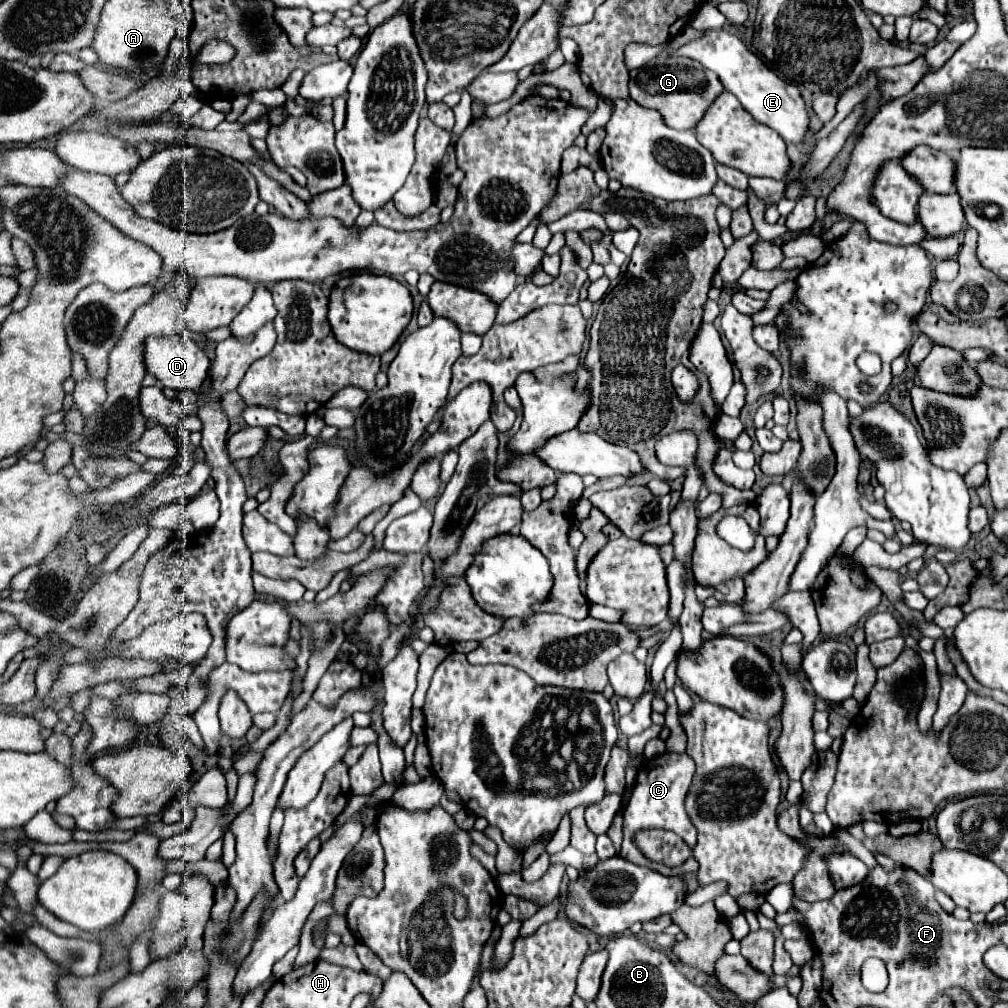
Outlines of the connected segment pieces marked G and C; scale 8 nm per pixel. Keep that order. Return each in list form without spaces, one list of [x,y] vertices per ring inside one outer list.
[[[688,57],[656,59],[640,69],[630,71],[630,97],[642,107],[658,109],[664,121],[674,129],[696,129],[712,101],[724,91],[714,71],[702,69],[702,65]]]
[[[662,753],[658,757],[652,757],[650,761],[646,759],[640,767],[638,767],[638,775],[636,775],[636,785],[630,793],[630,799],[624,807],[624,843],[622,843],[622,851],[620,855],[636,865],[644,865],[644,867],[650,867],[662,875],[686,875],[690,871],[698,871],[698,861],[694,861],[694,857],[686,859],[680,867],[676,869],[668,869],[666,865],[662,863],[656,863],[656,861],[650,861],[640,849],[638,845],[634,843],[634,835],[636,831],[640,829],[668,829],[668,831],[674,831],[676,835],[680,835],[680,839],[684,839],[684,843],[688,843],[690,849],[694,849],[696,845],[696,827],[692,825],[686,809],[684,809],[684,801],[686,801],[686,795],[688,795],[688,787],[692,783],[692,777],[694,777],[694,761],[682,753]]]

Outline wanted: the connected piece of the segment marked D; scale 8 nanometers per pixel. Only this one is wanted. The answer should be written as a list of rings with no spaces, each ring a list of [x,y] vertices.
[[[178,333],[174,337],[152,337],[152,339],[148,337],[144,357],[148,373],[152,373],[164,387],[172,387],[176,391],[182,389],[198,391],[206,381],[206,373],[210,367],[210,359],[206,357],[206,353],[194,341]]]

